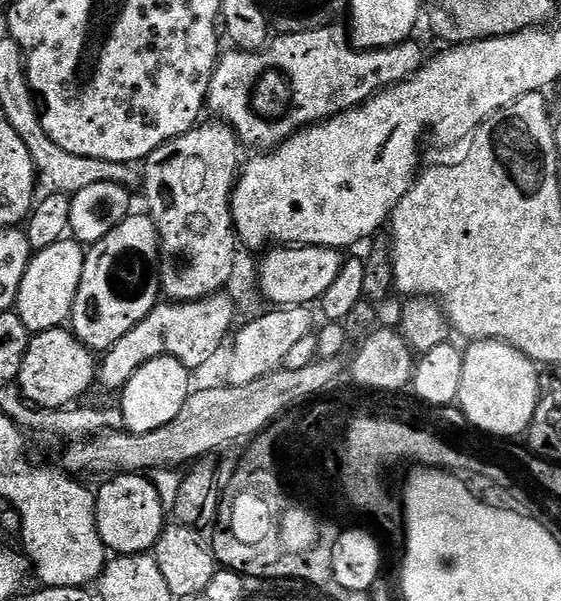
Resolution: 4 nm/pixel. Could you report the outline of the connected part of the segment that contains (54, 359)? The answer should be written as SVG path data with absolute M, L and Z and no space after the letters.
M55 327L33 334L28 340L22 373L18 380L21 395L36 407L55 409L75 404L98 379L98 359L71 330Z

